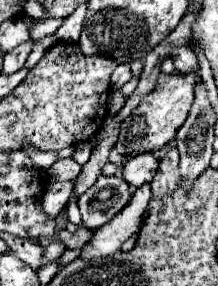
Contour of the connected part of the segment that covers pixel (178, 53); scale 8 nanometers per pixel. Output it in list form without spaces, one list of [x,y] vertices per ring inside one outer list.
[[[176,47],[170,51],[170,57],[174,59],[174,65],[176,65],[176,71],[180,73],[196,73],[198,71],[198,57],[194,53],[192,47]]]

